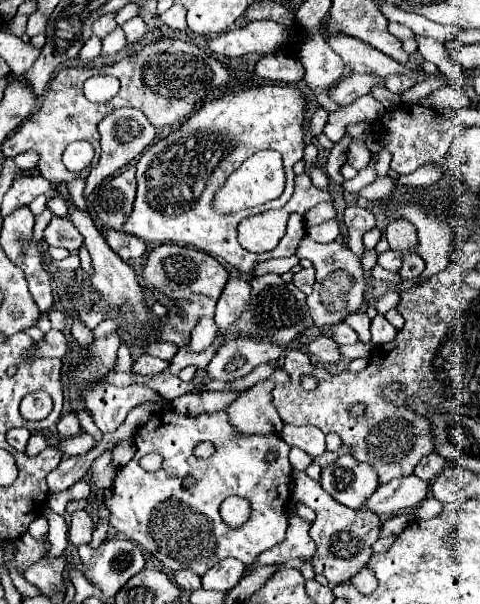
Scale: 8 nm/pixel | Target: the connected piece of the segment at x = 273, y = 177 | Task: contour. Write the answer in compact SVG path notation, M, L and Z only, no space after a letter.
M258 151L248 161L244 161L224 183L224 187L216 195L216 209L222 213L234 213L246 207L256 207L262 203L268 203L272 199L278 199L284 191L284 169L282 169L282 157L276 151Z

